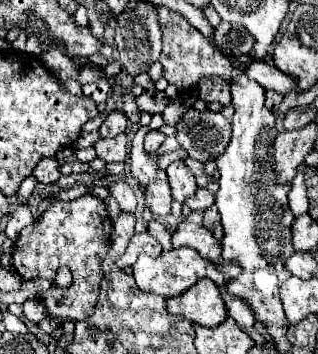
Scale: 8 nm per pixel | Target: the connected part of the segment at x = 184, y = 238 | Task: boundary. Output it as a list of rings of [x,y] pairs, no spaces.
[[[180,222],[172,234],[172,246],[174,248],[182,248],[182,246],[190,246],[194,250],[200,252],[200,256],[204,256],[206,260],[214,262],[214,266],[224,272],[228,278],[236,278],[238,276],[238,268],[234,264],[228,264],[222,260],[220,252],[220,244],[214,240],[214,236],[204,228],[204,226],[198,226],[194,222]]]

